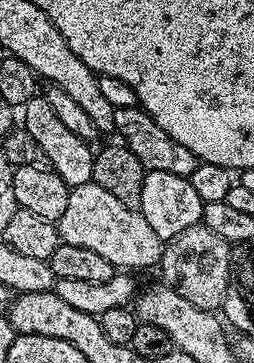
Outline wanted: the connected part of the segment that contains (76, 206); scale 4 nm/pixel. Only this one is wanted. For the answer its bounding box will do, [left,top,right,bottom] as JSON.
[56,180,164,271]

